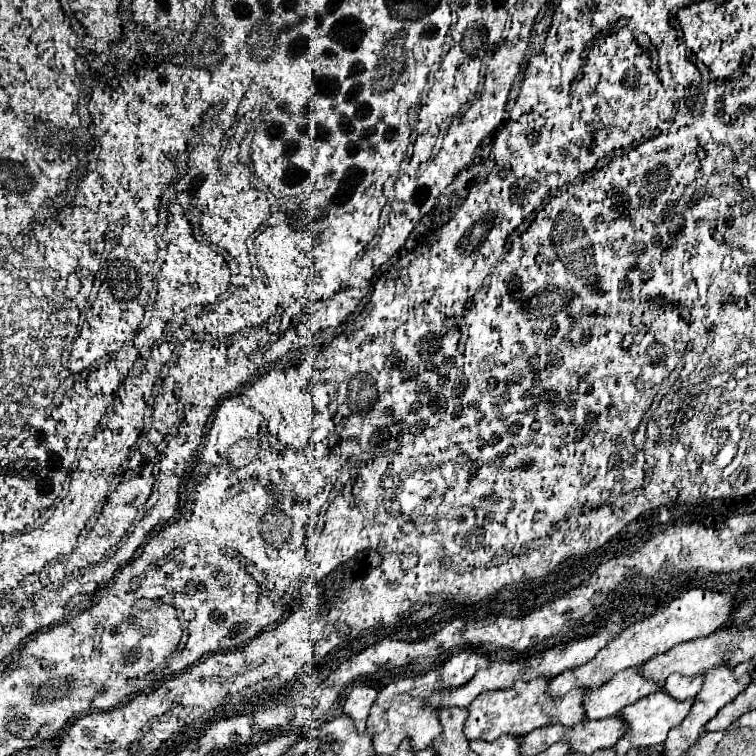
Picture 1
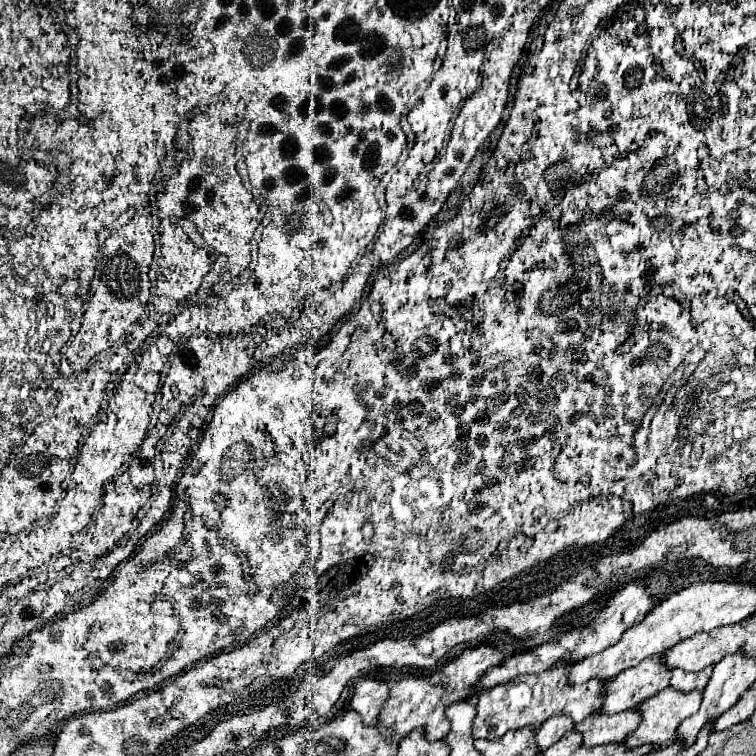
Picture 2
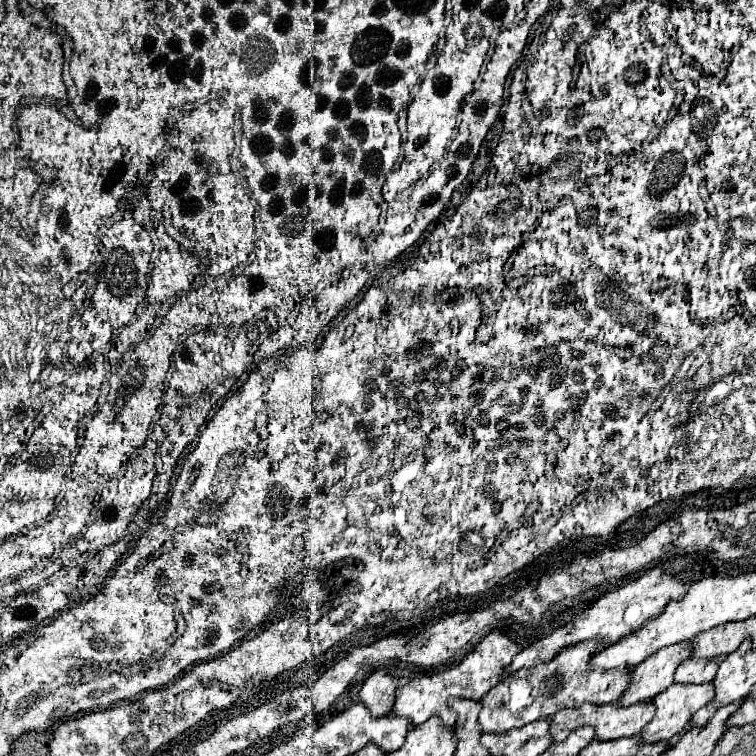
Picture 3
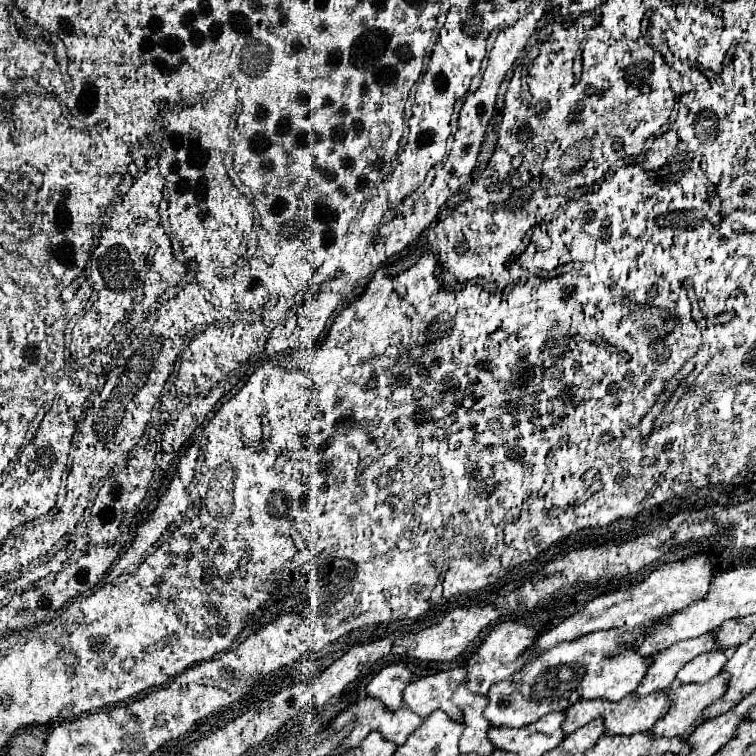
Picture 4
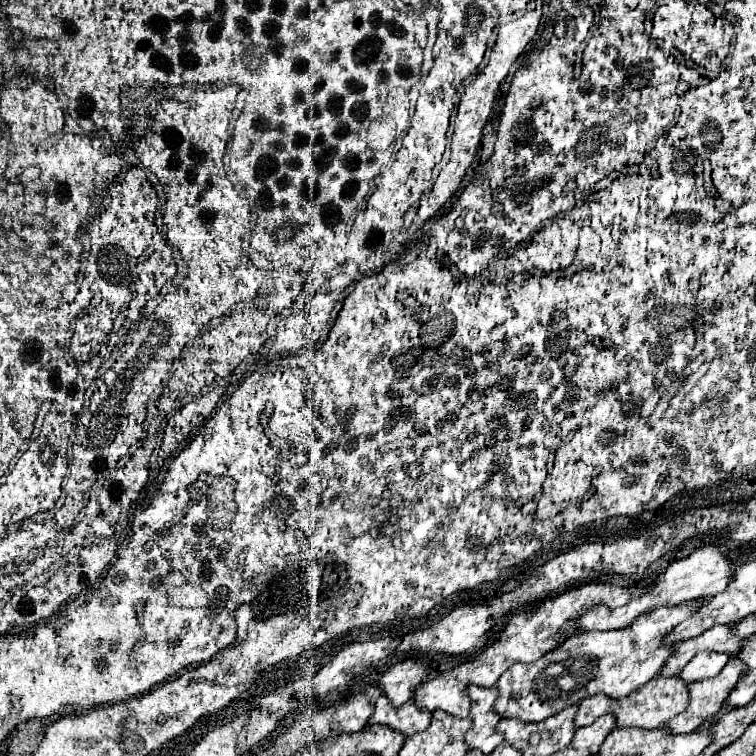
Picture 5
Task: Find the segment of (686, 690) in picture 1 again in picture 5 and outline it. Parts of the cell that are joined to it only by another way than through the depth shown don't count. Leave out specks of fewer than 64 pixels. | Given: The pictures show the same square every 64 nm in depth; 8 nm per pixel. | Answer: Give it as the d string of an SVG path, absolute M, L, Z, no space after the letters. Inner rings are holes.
M700 652L696 654L680 672L680 678L686 682L700 682L714 678L730 660L730 656L720 654L720 652Z

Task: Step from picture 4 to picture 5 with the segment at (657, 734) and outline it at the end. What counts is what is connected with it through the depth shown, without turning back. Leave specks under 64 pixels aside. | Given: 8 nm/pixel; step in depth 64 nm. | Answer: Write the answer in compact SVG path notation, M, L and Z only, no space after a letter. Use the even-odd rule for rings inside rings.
M730 658L726 668L712 680L688 684L688 708L668 720L666 728L670 730L670 734L694 732L708 718L720 712L722 702L728 698L728 692L736 686L738 676L742 676L744 672L746 668L738 664L736 658Z

